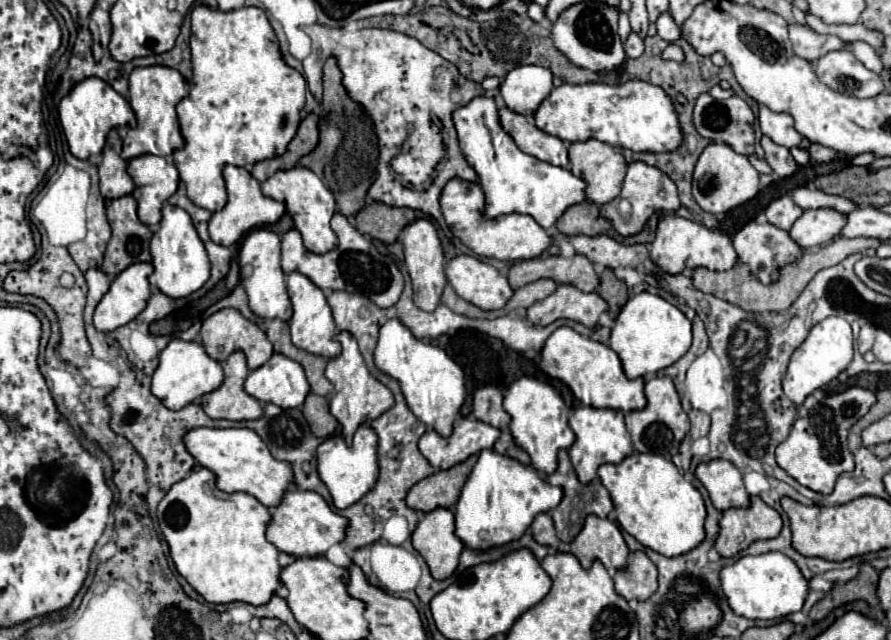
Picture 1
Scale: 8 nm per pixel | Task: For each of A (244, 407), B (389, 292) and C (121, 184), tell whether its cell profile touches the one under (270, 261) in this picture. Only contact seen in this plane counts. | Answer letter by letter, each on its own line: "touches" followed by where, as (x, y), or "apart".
A: apart
B: touches (280, 257)
C: apart

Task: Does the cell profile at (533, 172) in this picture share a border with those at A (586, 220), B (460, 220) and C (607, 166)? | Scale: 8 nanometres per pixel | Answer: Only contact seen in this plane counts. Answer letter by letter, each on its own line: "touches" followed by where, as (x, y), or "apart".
A: touches (568, 208)
B: touches (507, 213)
C: touches (582, 179)

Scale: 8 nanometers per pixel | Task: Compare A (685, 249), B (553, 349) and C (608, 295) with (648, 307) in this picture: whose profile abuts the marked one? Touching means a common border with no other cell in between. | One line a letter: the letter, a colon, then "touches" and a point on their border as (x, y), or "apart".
A: apart
B: touches (622, 366)
C: touches (621, 308)

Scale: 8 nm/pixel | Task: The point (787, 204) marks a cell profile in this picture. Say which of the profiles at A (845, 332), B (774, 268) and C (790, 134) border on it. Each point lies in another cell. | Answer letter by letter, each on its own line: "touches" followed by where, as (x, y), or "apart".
A: apart
B: touches (775, 226)
C: apart

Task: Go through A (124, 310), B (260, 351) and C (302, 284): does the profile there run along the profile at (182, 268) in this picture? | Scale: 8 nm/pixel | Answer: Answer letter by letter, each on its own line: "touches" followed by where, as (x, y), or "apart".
A: touches (150, 274)
B: apart
C: apart

